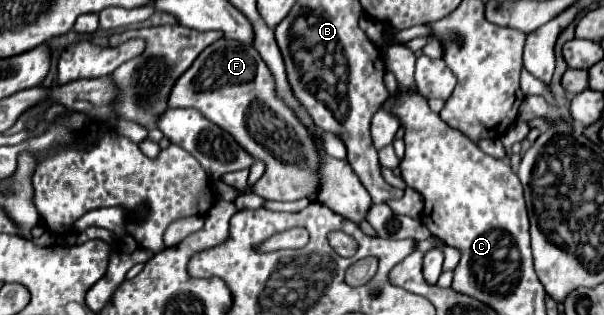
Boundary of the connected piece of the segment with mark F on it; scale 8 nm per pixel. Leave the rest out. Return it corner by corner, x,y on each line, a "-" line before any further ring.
225,37
211,43
175,83
169,107
201,111
211,123
229,131
255,159
265,161
265,175
249,191
269,201
295,201
317,193
315,171
319,155
311,143
311,135
293,111
275,97
273,77
253,45

